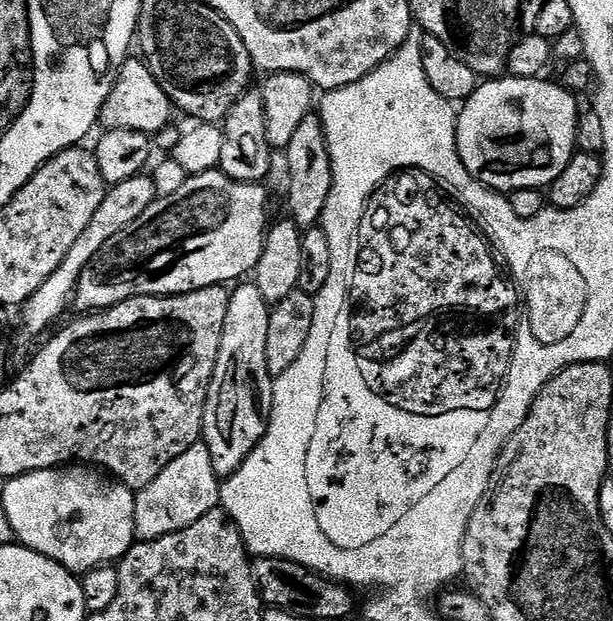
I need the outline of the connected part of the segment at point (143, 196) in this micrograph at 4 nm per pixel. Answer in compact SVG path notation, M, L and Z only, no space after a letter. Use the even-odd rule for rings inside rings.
M147 173L134 175L129 181L116 183L108 190L105 201L101 201L101 209L97 209L97 213L93 216L93 221L89 221L85 233L81 233L81 237L77 237L77 241L73 245L73 249L69 249L65 261L61 261L61 265L57 265L57 269L53 269L53 273L49 273L45 285L41 285L41 289L37 289L37 293L33 293L33 297L29 297L23 304L21 308L23 327L29 334L39 335L42 331L47 330L50 332L60 322L58 319L66 313L67 307L69 311L72 306L79 278L81 273L85 273L85 265L89 265L89 261L93 261L93 257L97 257L97 253L101 253L101 245L105 245L105 241L109 241L109 237L121 233L121 229L125 229L125 225L137 221L137 217L141 217L141 213L145 213L145 209L149 209L149 205L155 203L157 192L155 192L155 183L149 176L150 174Z

